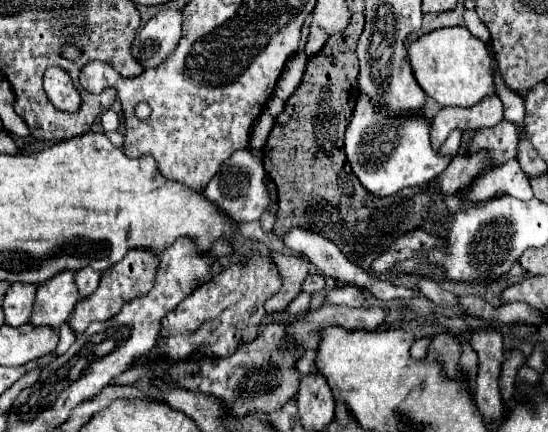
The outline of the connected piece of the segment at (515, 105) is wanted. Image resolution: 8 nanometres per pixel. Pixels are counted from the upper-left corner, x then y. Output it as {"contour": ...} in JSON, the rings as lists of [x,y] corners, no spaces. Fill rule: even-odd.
{"contour":[[[495,64],[495,68],[493,68],[493,72],[495,72],[495,84],[499,86],[499,90],[497,90],[497,96],[501,98],[501,102],[503,102],[503,106],[505,106],[505,120],[511,120],[513,124],[517,124],[517,126],[521,126],[523,124],[523,114],[525,114],[525,102],[523,102],[523,96],[521,94],[517,94],[517,92],[513,92],[513,90],[509,90],[505,84],[503,84],[503,78],[501,78],[501,72],[499,72],[499,66]]]}

